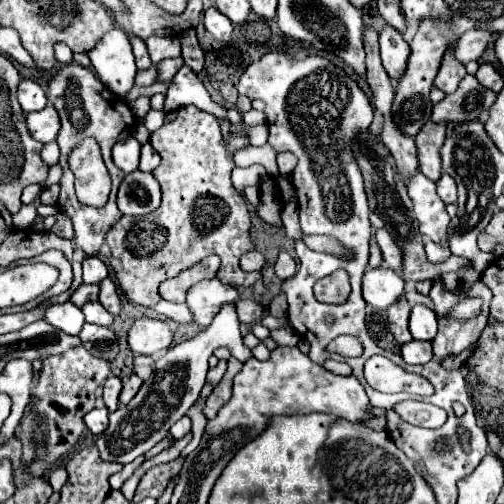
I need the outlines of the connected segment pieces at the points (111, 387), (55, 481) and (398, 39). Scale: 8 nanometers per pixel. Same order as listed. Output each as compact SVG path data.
M110 376L104 384L104 390L102 390L102 398L104 398L104 404L110 412L116 410L116 404L118 404L118 394L120 394L120 388L122 388L122 382L120 378L116 376Z
M64 466L52 470L50 476L48 476L48 482L50 482L50 486L58 492L58 490L64 486L64 482L66 482L66 470L64 470Z
M384 26L380 30L380 54L382 54L382 64L388 72L390 78L398 78L400 74L404 74L406 68L406 60L408 60L408 44L404 42L402 34L392 28L392 26Z

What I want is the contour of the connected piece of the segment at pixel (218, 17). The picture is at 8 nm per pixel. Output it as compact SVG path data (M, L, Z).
M208 8L208 10L204 12L204 26L206 26L206 30L208 30L214 38L218 38L218 40L222 40L222 42L228 42L228 40L230 40L232 22L230 22L224 14L220 14L216 8Z

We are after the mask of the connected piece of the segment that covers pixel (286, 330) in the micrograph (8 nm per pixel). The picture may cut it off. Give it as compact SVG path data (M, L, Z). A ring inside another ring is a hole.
M284 326L280 330L272 330L272 338L280 344L280 346L296 346L300 337L290 328L290 326Z

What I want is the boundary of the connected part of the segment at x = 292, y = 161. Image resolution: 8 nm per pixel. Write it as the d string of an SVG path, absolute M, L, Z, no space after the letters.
M280 152L280 154L278 154L278 168L280 168L280 174L292 172L292 170L296 168L296 164L298 164L298 160L296 160L296 156L294 156L292 152Z

